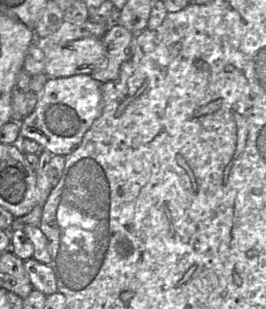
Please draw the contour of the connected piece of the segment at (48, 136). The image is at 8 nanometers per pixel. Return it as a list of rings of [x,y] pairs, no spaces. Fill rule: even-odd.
[[[88,74],[48,78],[34,110],[20,122],[20,139],[34,140],[54,155],[70,154],[101,114],[101,84]]]

